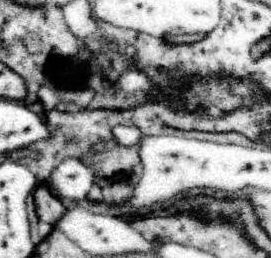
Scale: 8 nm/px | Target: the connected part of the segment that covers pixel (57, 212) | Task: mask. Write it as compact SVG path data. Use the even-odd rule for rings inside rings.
M42 182L36 190L34 190L34 200L36 200L36 212L38 218L42 222L50 222L56 224L58 218L64 214L64 204L60 202L60 198L50 190L50 186L46 182Z

